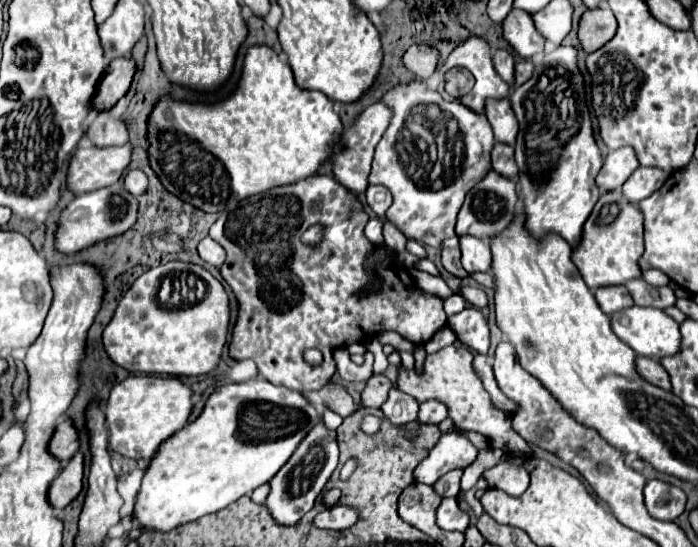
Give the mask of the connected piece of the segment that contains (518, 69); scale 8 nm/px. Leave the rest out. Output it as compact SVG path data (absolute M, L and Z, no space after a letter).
M521 60L515 64L515 76L517 76L517 86L525 84L529 76L533 76L533 64L529 60Z

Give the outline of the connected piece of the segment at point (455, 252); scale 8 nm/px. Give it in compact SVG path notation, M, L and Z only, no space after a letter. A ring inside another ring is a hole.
M443 248L443 266L445 270L449 270L451 274L459 276L459 278L465 278L469 276L463 268L461 268L461 250L459 248Z

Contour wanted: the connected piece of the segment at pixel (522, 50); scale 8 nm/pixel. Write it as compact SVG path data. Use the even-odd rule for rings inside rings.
M511 10L503 20L503 38L513 46L521 58L531 58L543 52L545 38L535 30L531 14L523 10Z

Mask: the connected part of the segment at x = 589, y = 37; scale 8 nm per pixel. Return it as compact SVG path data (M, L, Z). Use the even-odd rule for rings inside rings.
M595 8L595 10L587 10L583 16L581 16L581 22L579 22L579 32L577 32L577 38L579 38L579 44L581 48L591 54L595 50L599 50L605 42L609 42L617 32L617 22L615 22L615 16L609 8Z

